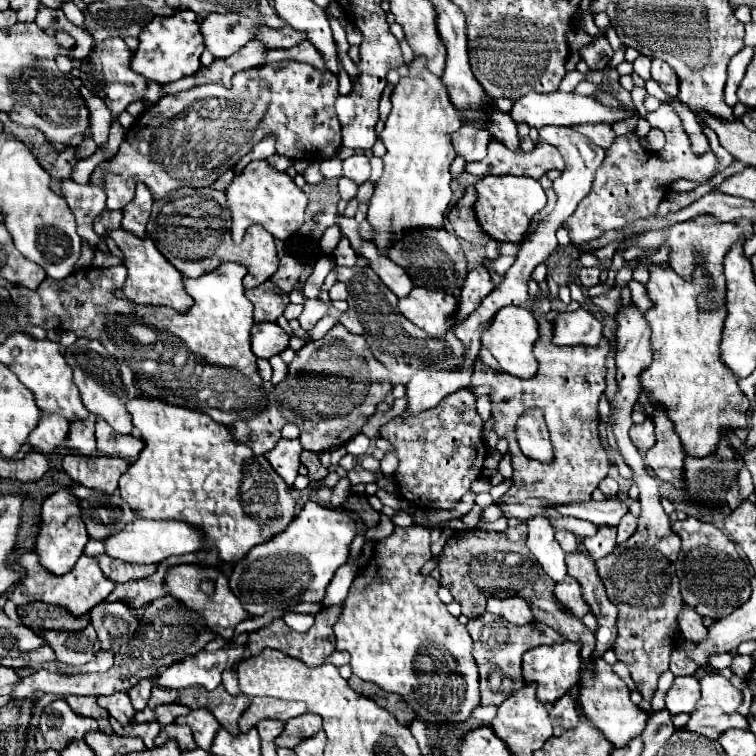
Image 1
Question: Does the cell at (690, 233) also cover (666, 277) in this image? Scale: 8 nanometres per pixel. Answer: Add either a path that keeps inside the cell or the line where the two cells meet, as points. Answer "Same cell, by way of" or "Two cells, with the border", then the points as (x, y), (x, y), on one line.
Two cells, with the border (668, 263), (685, 279), (692, 277), (693, 265), (702, 263), (712, 277)

